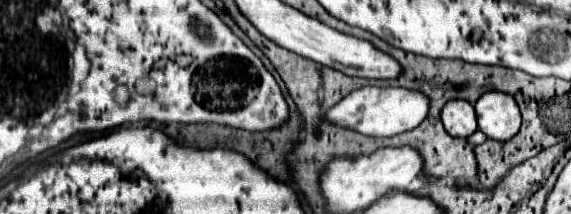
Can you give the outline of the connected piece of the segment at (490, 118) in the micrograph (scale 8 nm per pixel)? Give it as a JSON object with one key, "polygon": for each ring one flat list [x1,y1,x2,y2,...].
{"polygon":[[505,92,483,94,475,104,475,112,479,130,491,140,511,140,521,128,519,106]]}

